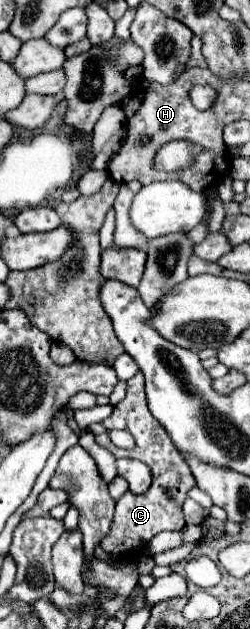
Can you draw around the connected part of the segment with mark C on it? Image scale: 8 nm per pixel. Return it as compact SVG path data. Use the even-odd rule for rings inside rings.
M137 373L135 377L131 377L127 381L127 397L121 403L117 403L111 417L107 417L103 421L107 431L111 431L111 429L129 431L135 437L135 447L133 449L119 449L111 443L107 433L97 435L97 443L103 445L105 449L109 449L115 457L139 459L153 469L153 485L149 487L147 493L143 493L143 495L125 493L117 501L117 511L115 511L115 517L113 517L113 525L111 525L111 531L107 533L107 537L105 537L105 553L117 555L117 557L129 557L129 555L141 553L147 547L147 543L153 539L153 535L157 535L161 531L183 529L185 519L183 519L181 505L187 497L187 491L191 487L195 487L195 479L191 475L189 465L185 463L181 453L171 443L165 429L155 421L155 417L147 409L143 385L145 385L143 373Z

